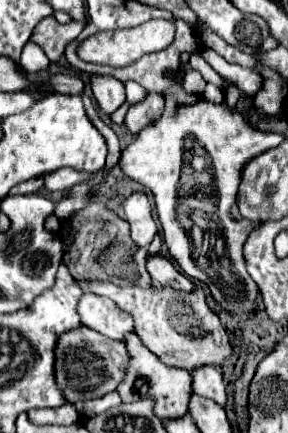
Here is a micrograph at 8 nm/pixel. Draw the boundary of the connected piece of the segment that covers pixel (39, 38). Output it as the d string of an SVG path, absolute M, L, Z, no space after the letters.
M50 16L50 18L44 18L34 28L30 40L36 42L52 62L56 62L64 54L66 44L72 42L82 32L84 26L86 26L84 20L72 20L68 24L58 24L56 18Z

